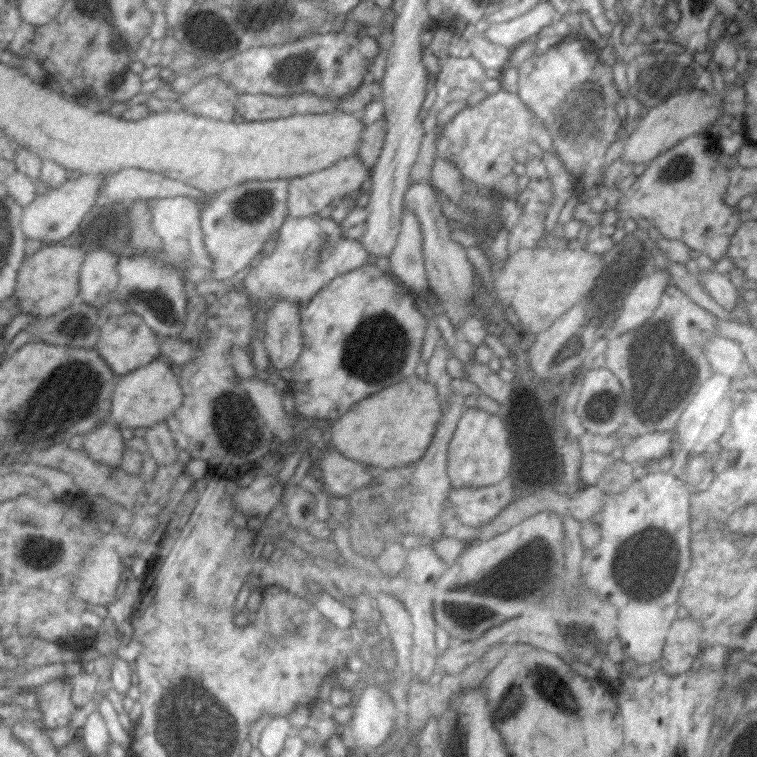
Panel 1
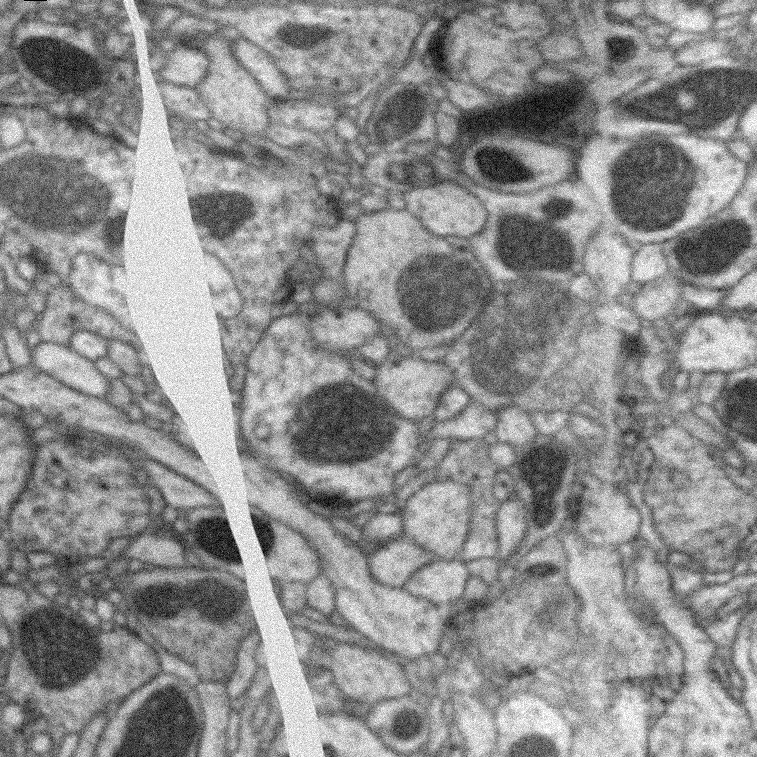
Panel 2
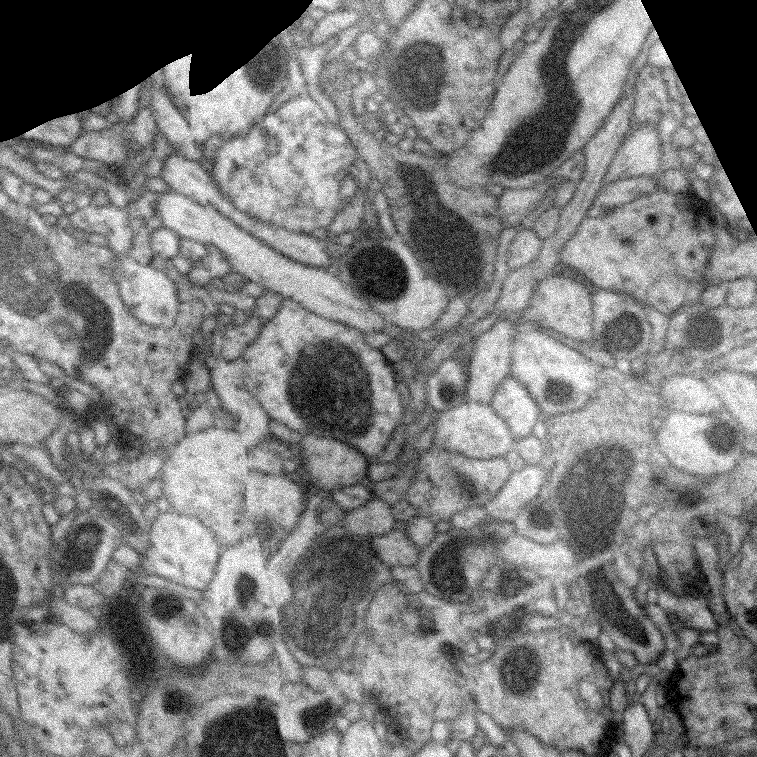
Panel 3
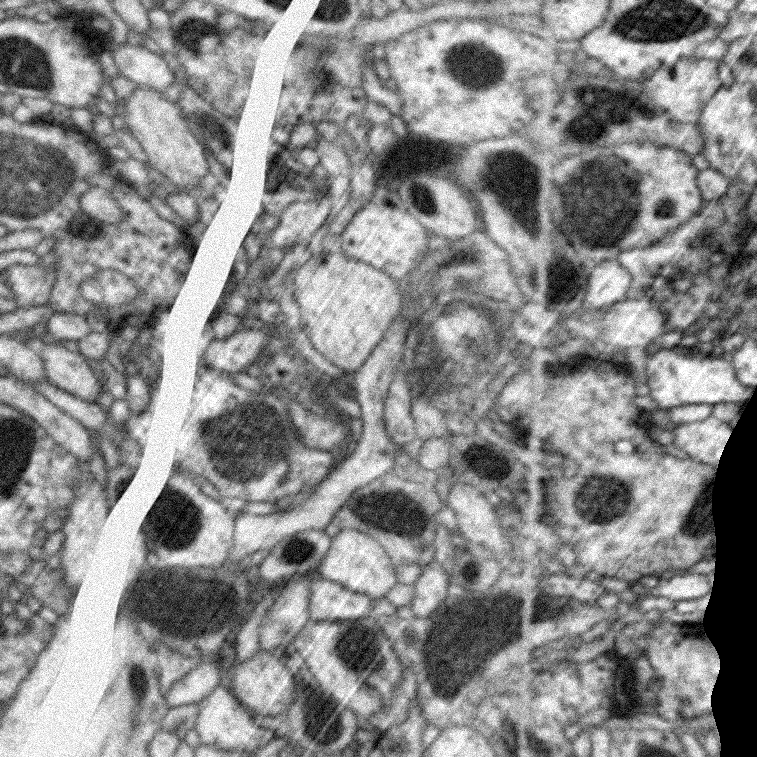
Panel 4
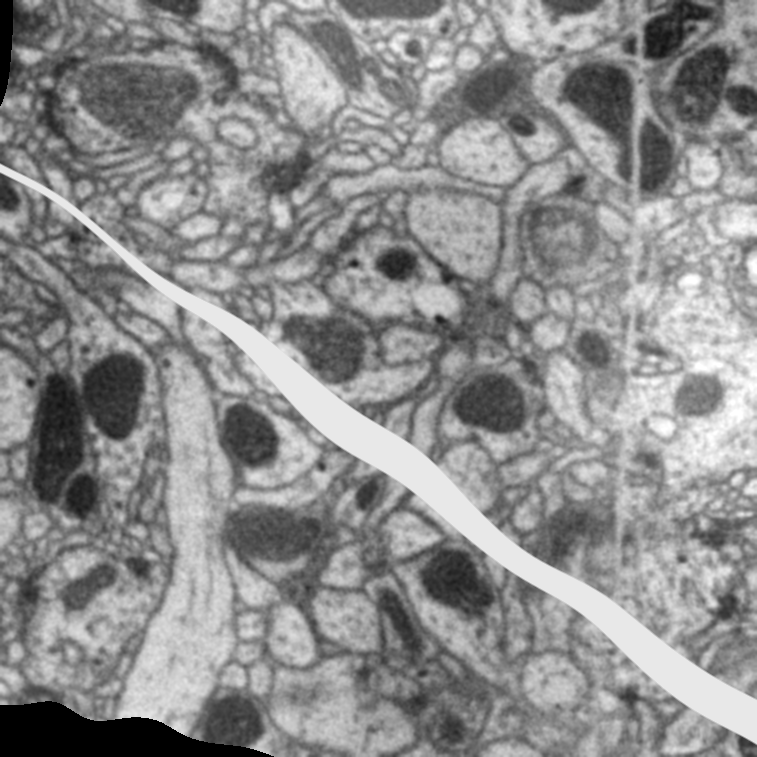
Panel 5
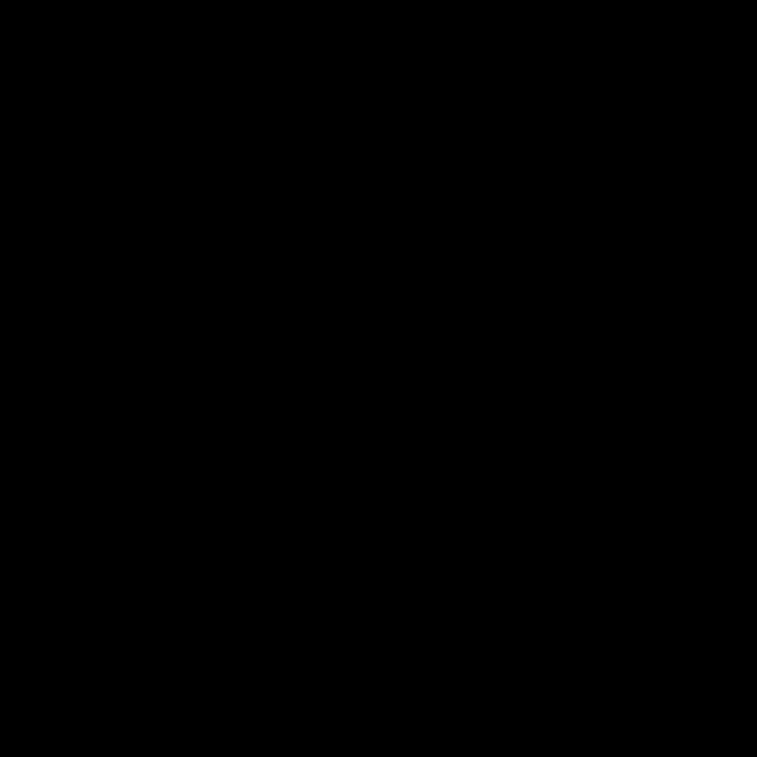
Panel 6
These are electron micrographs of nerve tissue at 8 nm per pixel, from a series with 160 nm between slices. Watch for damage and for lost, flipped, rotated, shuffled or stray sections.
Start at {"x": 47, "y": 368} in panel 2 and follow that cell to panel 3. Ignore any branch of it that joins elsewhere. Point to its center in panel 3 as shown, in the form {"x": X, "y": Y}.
{"x": 185, "y": 216}

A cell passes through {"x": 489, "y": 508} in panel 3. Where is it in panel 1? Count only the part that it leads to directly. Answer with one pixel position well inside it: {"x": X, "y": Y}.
{"x": 104, "y": 443}

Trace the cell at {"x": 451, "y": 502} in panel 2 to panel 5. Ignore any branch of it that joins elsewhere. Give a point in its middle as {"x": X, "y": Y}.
{"x": 464, "y": 473}

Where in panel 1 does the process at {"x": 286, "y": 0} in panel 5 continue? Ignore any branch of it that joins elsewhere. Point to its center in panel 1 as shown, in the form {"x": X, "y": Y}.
{"x": 641, "y": 302}

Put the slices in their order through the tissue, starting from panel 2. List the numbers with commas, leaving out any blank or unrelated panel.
2, 3, 4, 5, 1

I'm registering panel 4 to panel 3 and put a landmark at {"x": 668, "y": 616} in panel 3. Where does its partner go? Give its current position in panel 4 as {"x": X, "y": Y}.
{"x": 606, "y": 660}

